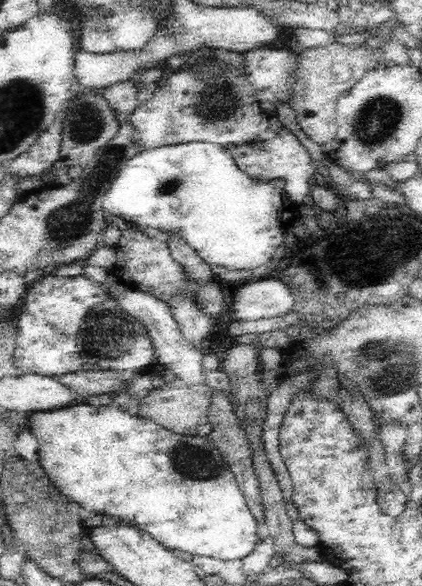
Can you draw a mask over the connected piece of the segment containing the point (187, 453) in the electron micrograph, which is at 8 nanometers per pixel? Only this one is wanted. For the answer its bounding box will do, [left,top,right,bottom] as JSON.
[26,404,262,560]

